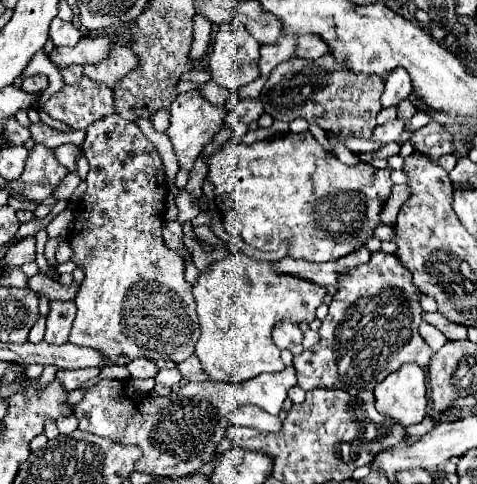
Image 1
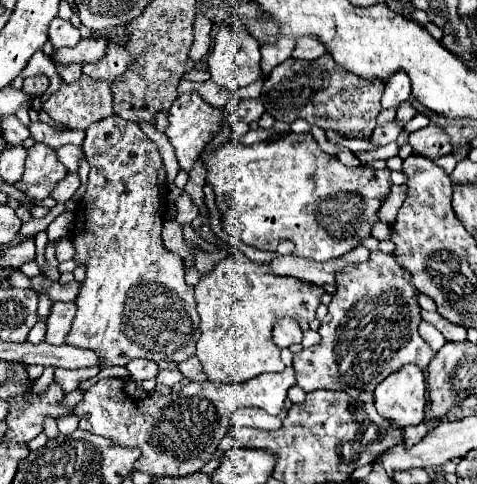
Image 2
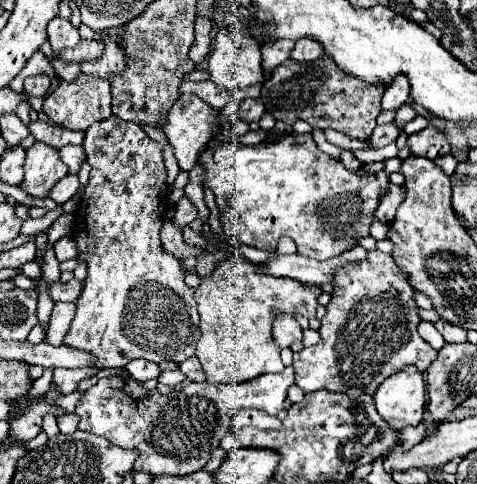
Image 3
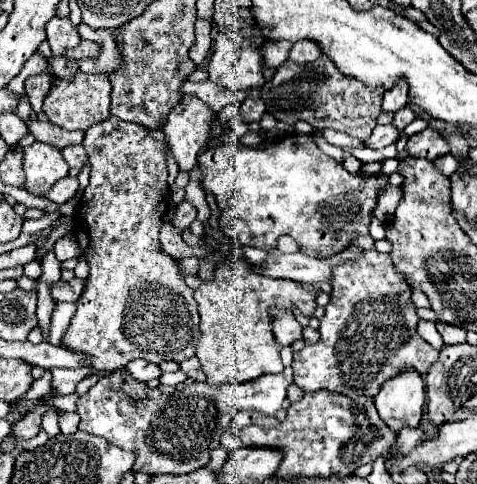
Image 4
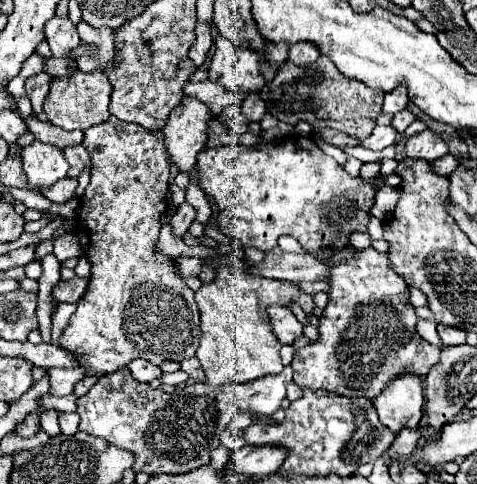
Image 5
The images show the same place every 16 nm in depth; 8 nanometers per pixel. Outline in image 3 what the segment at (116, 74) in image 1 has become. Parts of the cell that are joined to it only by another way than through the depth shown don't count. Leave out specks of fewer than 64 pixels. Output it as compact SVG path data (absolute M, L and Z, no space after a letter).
M80 24L78 32L84 40L96 40L96 42L104 44L104 52L102 52L100 60L82 60L80 62L80 70L84 74L104 76L104 78L110 80L116 72L124 70L124 66L126 66L124 50L118 46L118 42L110 34L110 30L92 30L92 28Z

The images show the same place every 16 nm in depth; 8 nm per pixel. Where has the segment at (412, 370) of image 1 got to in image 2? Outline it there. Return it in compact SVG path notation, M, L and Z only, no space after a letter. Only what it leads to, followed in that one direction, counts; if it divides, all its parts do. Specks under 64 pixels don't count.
M414 364L394 372L374 392L376 410L392 426L416 426L424 420L426 410L426 380L424 372Z

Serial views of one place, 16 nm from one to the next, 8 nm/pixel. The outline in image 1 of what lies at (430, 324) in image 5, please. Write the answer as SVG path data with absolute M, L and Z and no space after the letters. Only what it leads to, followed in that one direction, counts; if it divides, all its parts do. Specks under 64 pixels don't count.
M428 322L420 324L420 336L426 340L426 344L428 344L434 352L446 342L446 338L444 338L432 324L428 324Z

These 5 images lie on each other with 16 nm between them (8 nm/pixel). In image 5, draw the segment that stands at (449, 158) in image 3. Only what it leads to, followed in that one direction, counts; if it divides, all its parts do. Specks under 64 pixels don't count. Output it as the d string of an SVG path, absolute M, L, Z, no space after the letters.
M447 154L432 162L432 170L440 172L444 176L449 176L459 165L459 161L451 154Z

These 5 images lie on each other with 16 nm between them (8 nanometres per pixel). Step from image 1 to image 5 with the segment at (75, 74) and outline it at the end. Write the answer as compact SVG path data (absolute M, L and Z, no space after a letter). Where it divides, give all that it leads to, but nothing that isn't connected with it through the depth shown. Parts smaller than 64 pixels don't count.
M48 58L44 62L44 72L50 74L52 78L56 76L70 76L76 70L74 60L64 60L64 58Z

